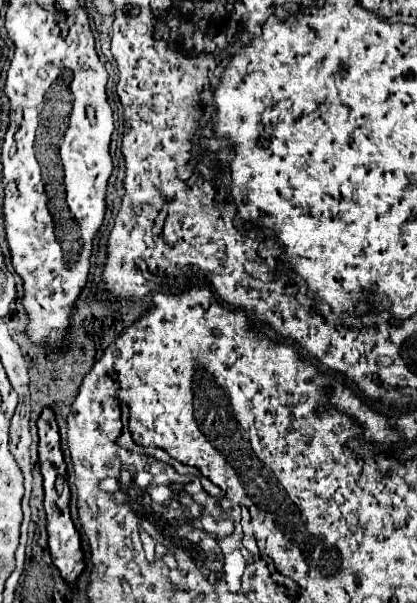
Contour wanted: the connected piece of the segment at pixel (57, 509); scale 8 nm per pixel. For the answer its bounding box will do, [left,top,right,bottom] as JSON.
[38,407,84,585]

